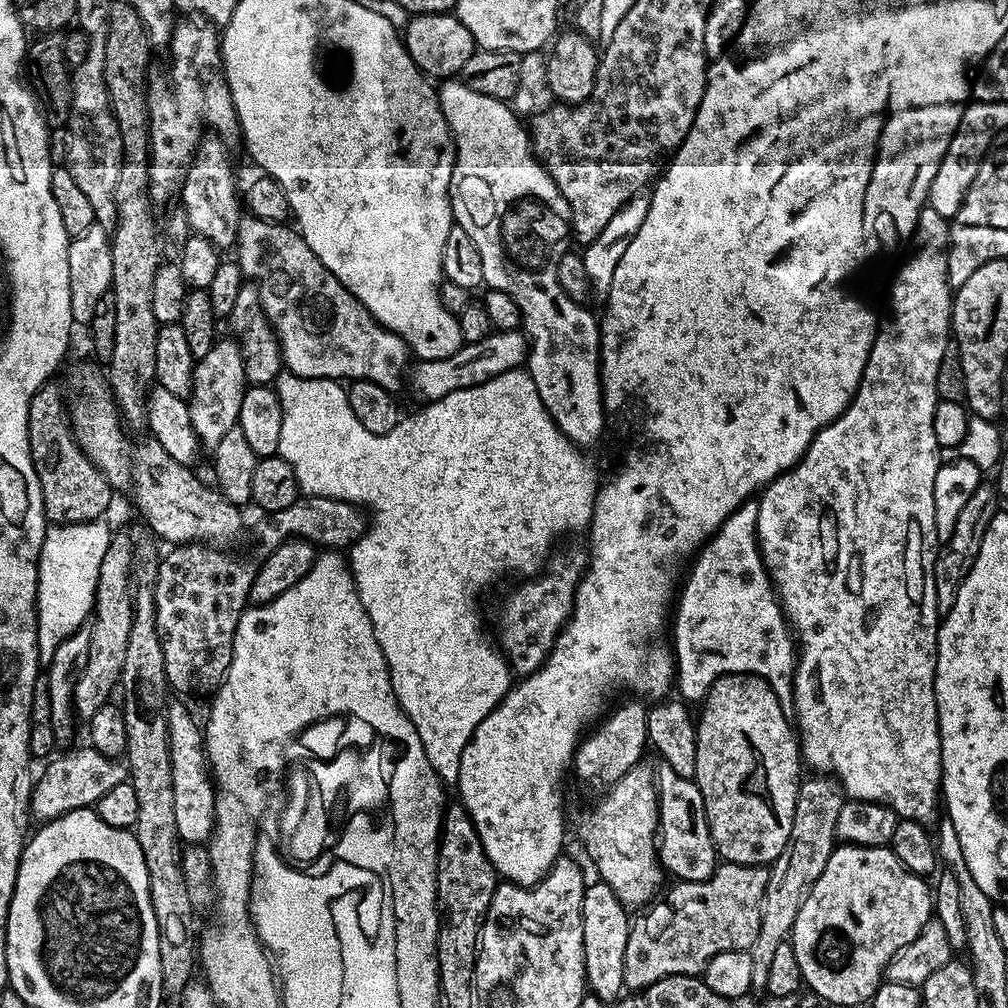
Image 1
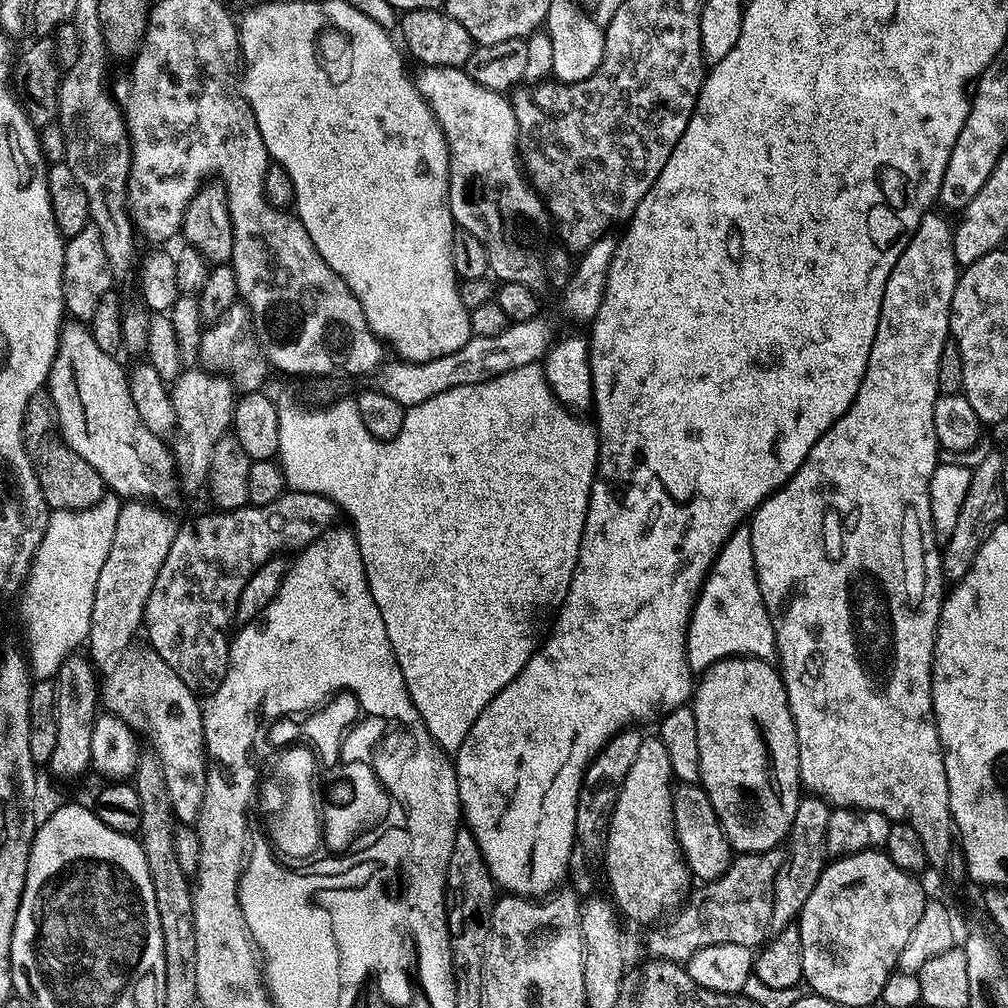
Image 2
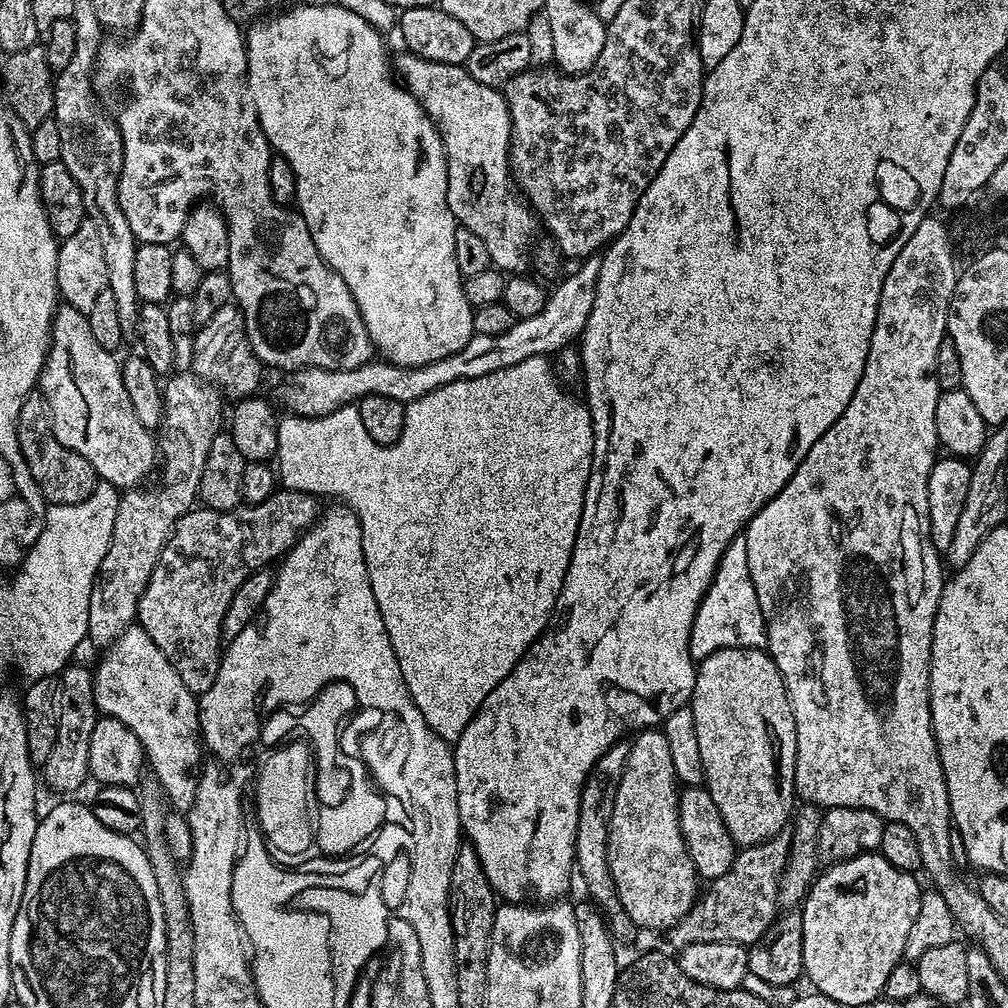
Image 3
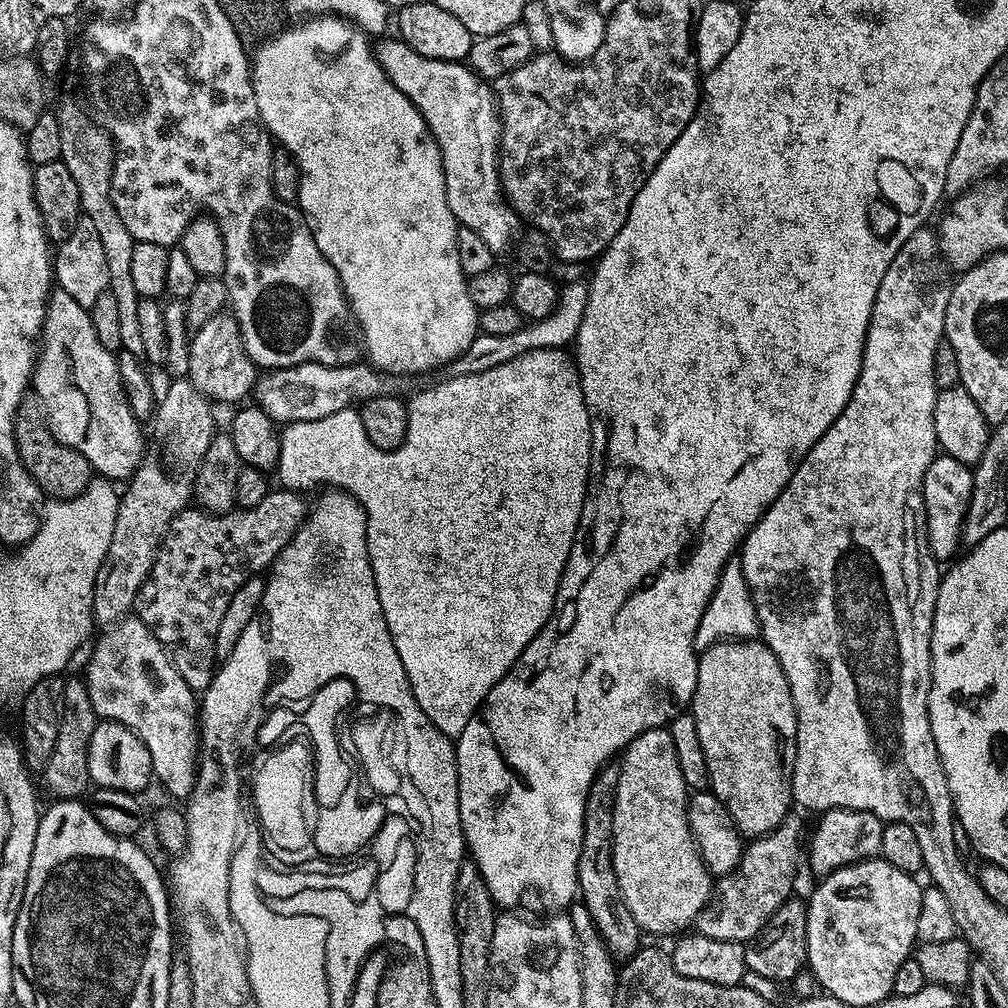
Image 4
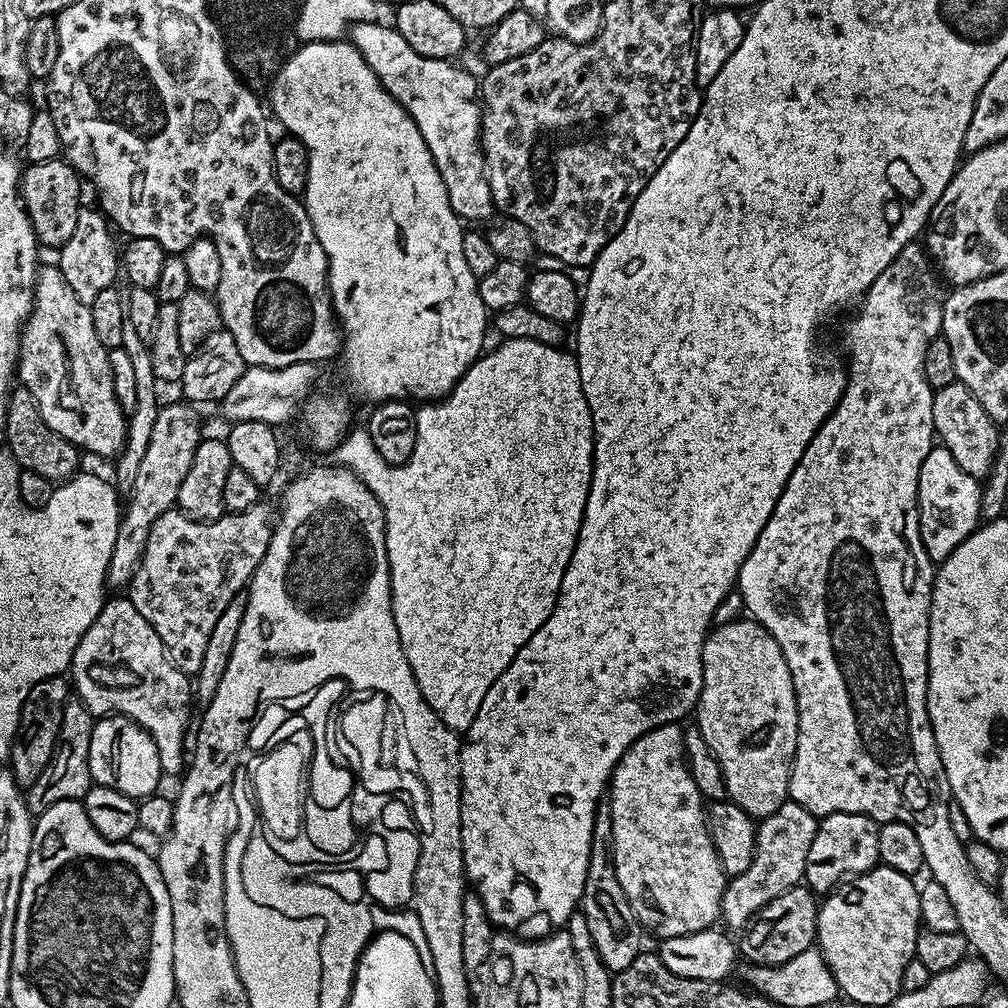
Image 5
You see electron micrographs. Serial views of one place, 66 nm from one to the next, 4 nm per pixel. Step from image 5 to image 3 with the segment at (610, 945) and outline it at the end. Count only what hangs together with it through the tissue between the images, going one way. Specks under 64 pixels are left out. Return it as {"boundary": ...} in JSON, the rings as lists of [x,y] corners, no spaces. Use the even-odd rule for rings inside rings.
{"boundary":[[[617,742],[611,744],[598,758],[595,768],[589,772],[580,791],[578,804],[578,830],[576,831],[576,862],[575,871],[584,879],[588,887],[591,899],[594,901],[604,920],[608,924],[608,932],[613,941],[628,940],[638,932],[632,923],[630,914],[622,906],[622,902],[616,893],[614,878],[610,874],[610,862],[608,861],[608,843],[610,842],[610,826],[612,818],[616,814],[616,799],[618,798],[618,786],[622,786],[624,772],[628,769],[628,756],[632,752],[632,744]]]}

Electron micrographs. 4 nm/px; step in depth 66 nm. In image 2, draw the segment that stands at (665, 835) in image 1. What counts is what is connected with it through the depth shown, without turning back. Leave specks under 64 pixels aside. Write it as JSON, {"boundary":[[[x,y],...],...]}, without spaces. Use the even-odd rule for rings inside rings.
{"boundary":[[[677,783],[672,789],[672,825],[676,827],[676,842],[688,871],[697,881],[717,880],[734,859],[724,831],[720,829],[714,806],[699,784]]]}

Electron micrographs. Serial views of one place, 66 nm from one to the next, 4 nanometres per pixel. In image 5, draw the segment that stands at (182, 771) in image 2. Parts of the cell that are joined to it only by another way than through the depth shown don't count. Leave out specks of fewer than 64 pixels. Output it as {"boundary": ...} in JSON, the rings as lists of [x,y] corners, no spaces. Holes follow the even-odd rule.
{"boundary":[[[105,599],[98,618],[74,650],[70,684],[93,717],[126,716],[144,728],[158,746],[160,770],[165,777],[179,777],[185,771],[184,735],[194,709],[194,688],[189,677],[172,664],[164,643],[154,634],[154,626],[134,610],[131,600]]]}

